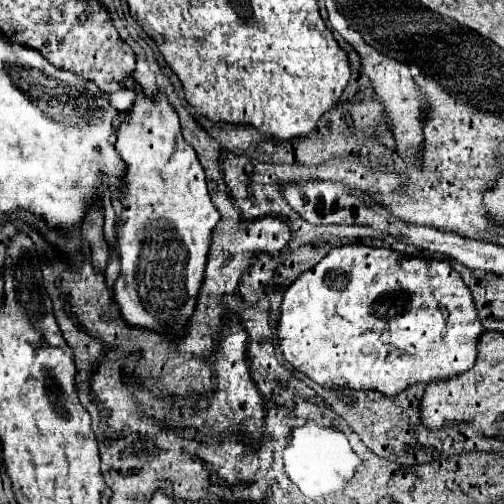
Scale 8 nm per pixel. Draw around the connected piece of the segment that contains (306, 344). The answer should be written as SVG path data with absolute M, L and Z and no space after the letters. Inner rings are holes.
M347 244L341 248L333 248L317 266L303 272L285 292L283 306L281 306L281 320L279 320L279 346L285 360L299 372L307 374L311 380L325 388L373 388L383 394L395 396L411 384L423 382L429 384L431 380L453 378L465 370L469 370L477 360L477 342L483 334L483 326L479 320L477 304L471 296L469 286L461 280L461 276L451 268L447 260L435 260L425 256L401 256L391 248L375 248L363 244Z

